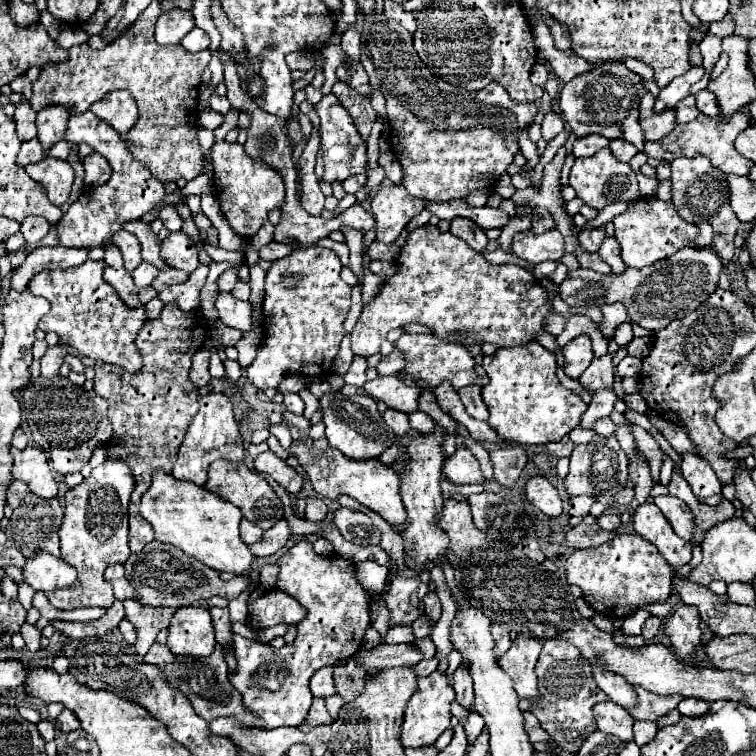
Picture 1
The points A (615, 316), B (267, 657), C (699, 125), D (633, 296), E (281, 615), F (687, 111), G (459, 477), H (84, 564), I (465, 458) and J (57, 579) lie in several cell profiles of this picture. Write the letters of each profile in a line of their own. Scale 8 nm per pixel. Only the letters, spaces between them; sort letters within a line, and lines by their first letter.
A
B
C
D
E
F
G I
H
J

